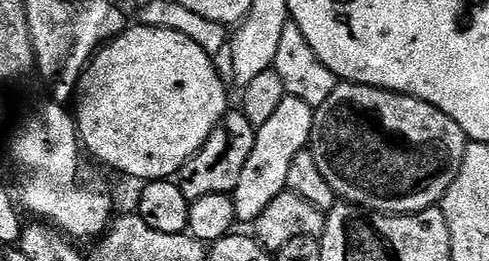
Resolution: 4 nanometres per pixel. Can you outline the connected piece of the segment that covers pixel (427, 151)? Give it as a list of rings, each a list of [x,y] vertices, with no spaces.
[[[341,81],[326,102],[312,115],[310,149],[318,172],[341,203],[359,206],[377,214],[417,214],[433,209],[454,184],[466,156],[470,139],[446,112],[411,94],[395,94],[376,86]]]

